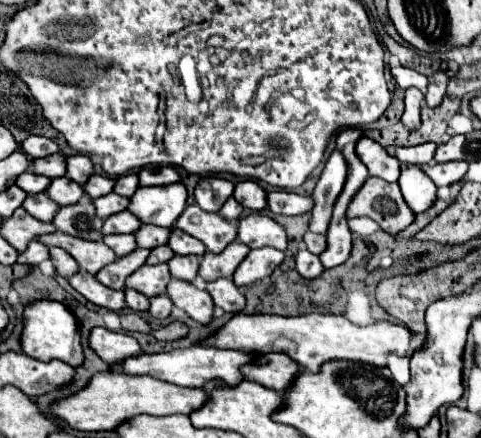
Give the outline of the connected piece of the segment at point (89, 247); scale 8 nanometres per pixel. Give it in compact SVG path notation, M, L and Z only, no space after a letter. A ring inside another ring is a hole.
M53 232L53 234L41 236L39 242L45 246L59 246L59 248L67 250L77 260L79 268L89 274L97 274L103 266L117 260L115 252L109 246L105 246L103 240L89 242L83 238L73 238L63 232Z

